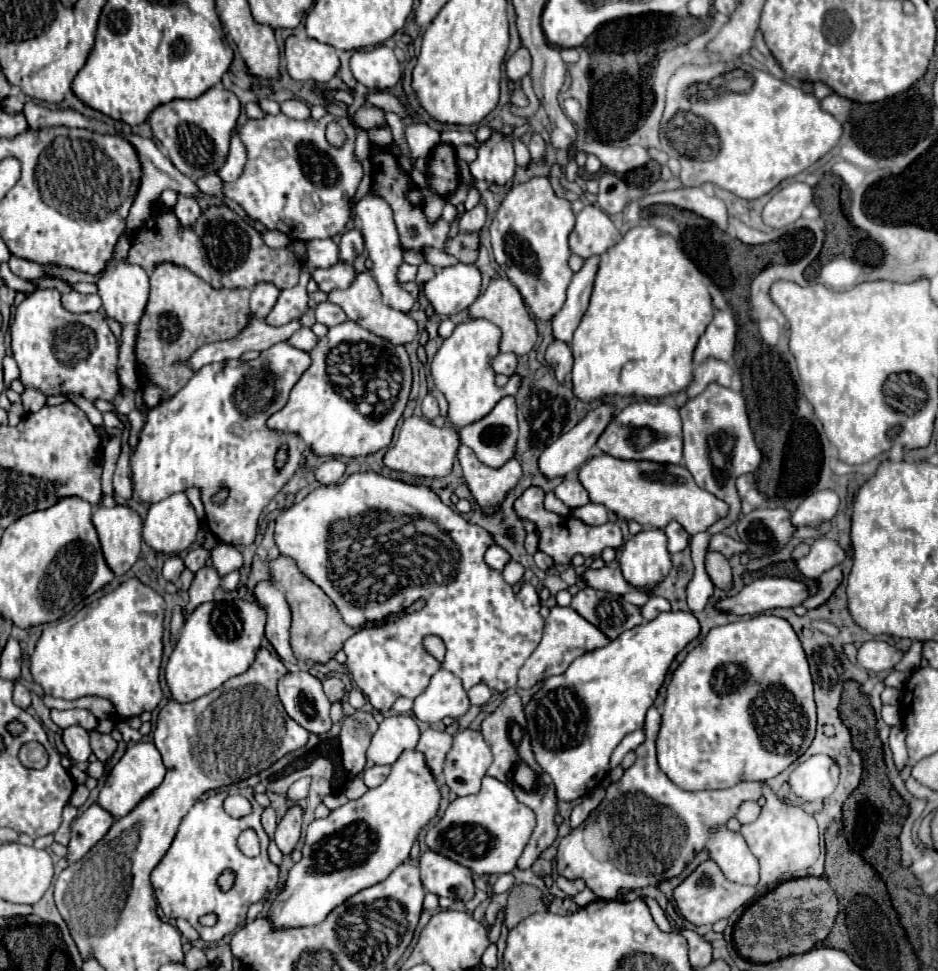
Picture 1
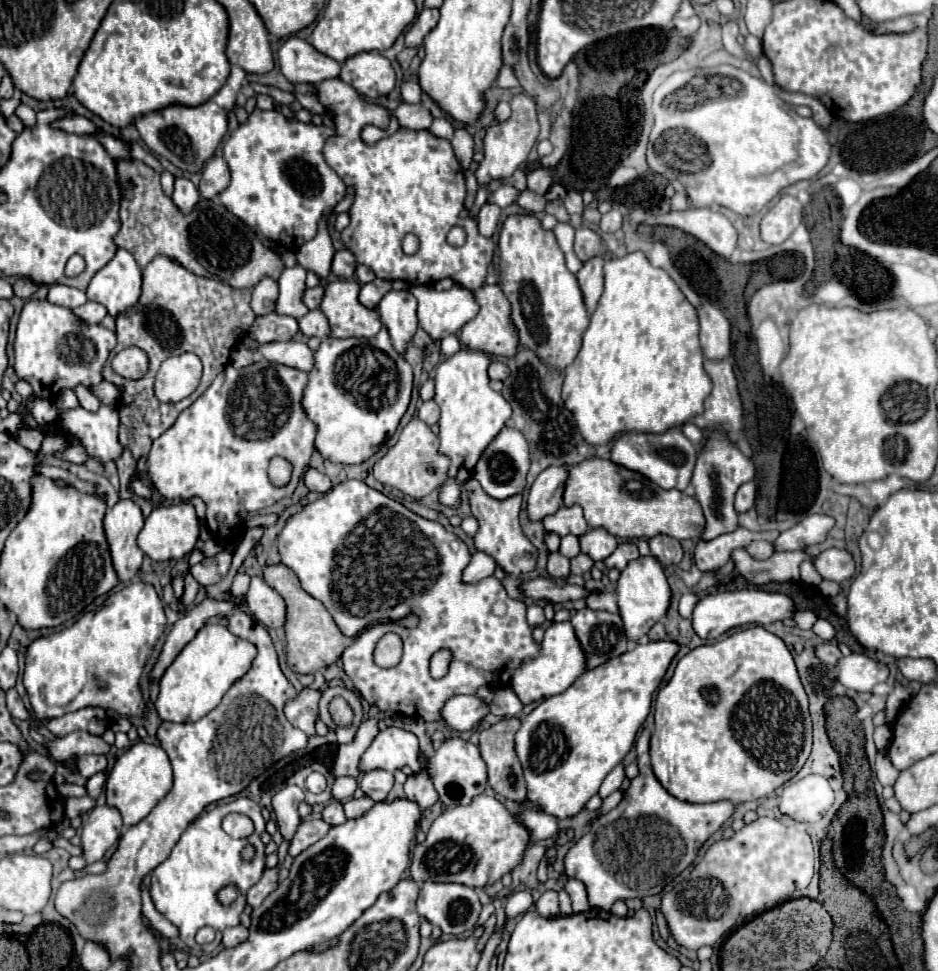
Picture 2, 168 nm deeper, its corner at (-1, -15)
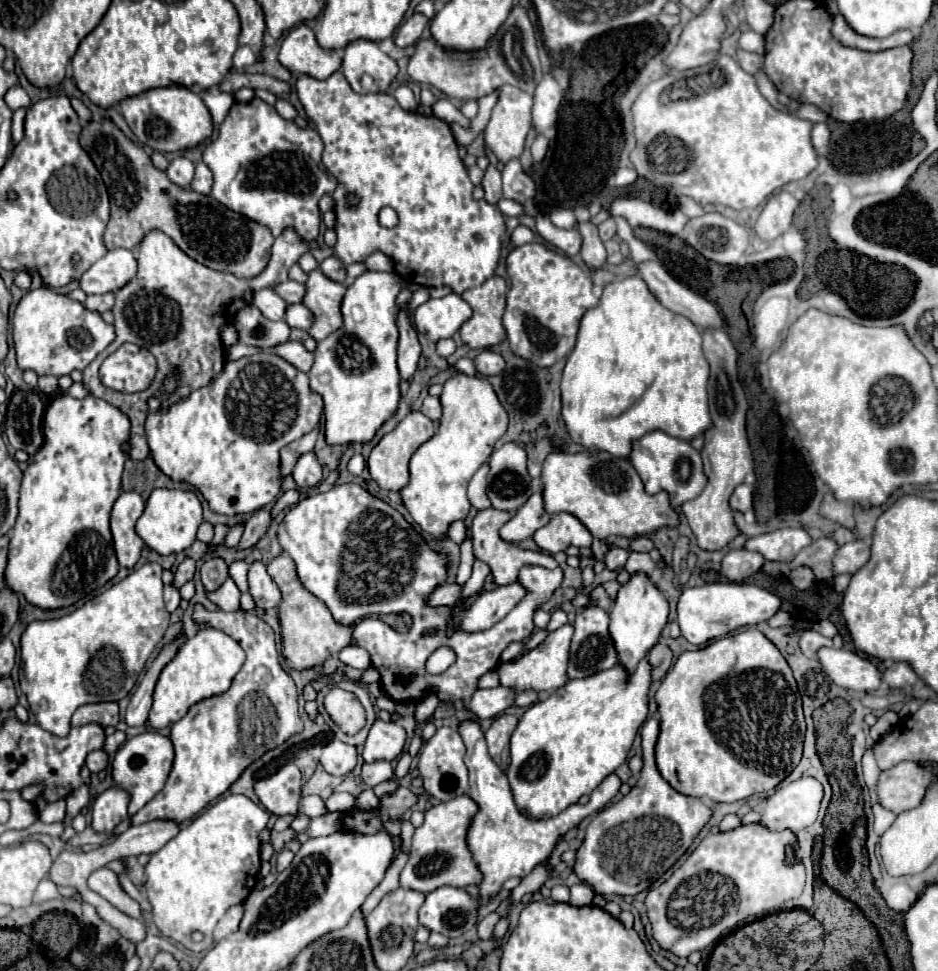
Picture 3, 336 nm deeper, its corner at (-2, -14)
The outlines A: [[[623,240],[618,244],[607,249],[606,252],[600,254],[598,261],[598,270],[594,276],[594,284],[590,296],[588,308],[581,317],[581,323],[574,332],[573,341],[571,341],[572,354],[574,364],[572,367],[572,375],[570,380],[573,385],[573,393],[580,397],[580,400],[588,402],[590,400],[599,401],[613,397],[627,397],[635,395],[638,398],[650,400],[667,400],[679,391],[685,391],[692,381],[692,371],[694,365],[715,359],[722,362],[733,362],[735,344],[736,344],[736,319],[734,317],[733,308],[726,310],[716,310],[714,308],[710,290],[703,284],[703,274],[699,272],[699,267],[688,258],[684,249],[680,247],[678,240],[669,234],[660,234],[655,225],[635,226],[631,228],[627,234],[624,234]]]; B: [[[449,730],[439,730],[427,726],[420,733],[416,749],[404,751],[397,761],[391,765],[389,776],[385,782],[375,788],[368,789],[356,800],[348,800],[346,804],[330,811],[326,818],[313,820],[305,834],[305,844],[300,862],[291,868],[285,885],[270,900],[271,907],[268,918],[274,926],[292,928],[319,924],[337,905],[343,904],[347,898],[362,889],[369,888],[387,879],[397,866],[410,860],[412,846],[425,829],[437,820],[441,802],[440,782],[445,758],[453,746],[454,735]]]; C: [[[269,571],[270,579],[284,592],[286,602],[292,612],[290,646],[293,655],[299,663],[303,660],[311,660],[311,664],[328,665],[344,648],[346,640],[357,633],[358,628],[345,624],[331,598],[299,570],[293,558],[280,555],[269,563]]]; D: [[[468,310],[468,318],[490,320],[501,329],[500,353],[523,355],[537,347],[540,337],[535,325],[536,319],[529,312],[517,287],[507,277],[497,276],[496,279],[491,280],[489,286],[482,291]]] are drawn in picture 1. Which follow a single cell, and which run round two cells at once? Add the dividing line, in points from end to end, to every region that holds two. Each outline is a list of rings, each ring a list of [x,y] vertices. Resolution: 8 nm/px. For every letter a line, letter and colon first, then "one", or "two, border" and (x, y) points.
A: two, border (716, 310), (694, 347), (692, 353), (694, 364)
B: two, border (416, 749), (422, 753), (430, 771), (439, 780)
C: one
D: one

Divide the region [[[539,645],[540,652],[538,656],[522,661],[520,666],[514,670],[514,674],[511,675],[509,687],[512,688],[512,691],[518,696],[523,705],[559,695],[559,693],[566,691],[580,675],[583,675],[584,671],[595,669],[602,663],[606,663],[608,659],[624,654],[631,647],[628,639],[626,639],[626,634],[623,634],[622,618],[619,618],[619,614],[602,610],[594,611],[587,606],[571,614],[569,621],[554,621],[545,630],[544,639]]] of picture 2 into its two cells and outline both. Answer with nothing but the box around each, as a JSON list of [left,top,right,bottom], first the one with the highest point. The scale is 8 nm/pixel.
[[569,606,631,670],[509,621,586,705]]

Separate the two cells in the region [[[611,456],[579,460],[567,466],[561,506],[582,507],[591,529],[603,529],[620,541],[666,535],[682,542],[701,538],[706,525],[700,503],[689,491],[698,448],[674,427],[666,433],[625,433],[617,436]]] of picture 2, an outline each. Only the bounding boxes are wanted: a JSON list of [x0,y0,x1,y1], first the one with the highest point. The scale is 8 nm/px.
[[609,427,698,492],[561,457,706,542]]

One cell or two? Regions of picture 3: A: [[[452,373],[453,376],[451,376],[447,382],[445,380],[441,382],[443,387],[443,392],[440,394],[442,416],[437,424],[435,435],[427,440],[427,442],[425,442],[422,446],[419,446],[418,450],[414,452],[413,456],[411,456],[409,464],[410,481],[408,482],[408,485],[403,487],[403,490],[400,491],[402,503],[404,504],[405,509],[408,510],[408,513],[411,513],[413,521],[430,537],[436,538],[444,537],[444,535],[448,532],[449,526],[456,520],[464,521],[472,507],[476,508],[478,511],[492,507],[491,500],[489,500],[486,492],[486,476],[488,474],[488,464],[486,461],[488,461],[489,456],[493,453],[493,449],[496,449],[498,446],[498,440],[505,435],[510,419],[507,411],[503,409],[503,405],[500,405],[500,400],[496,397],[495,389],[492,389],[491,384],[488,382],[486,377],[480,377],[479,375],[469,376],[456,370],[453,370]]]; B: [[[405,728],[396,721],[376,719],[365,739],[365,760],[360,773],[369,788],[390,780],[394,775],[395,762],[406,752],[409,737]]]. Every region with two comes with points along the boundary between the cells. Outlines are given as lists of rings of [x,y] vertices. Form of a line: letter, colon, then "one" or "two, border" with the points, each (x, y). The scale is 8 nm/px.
A: two, border (485, 463), (468, 481), (467, 499), (471, 507)
B: two, border (365, 763), (385, 760), (394, 764)

